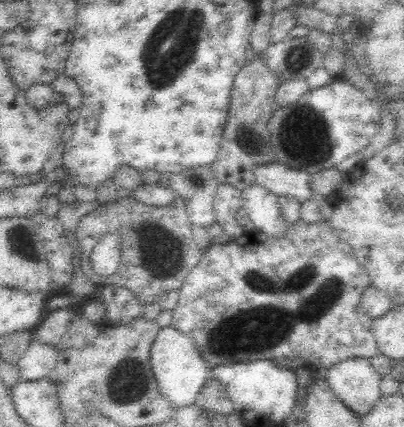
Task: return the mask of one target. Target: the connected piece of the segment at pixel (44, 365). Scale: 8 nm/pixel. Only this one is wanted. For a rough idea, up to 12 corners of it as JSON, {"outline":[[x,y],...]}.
{"outline":[[30,340],[17,361],[20,381],[48,377],[57,346]]}

